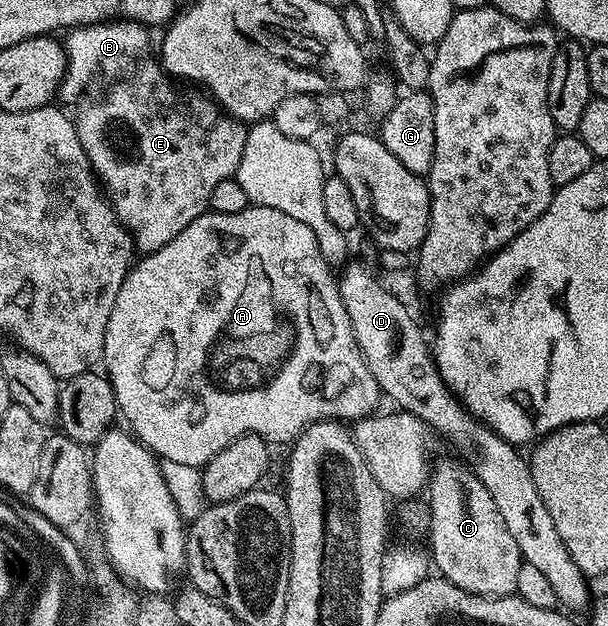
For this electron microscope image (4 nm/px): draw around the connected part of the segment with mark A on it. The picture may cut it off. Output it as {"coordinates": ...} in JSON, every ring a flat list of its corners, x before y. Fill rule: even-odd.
{"coordinates":[[252,204,243,212,206,212,191,220,191,224,187,224,175,240,163,244,163,248,144,255,140,260,142,262,138,261,123,280,119,296,115,296,115,308,111,308,111,320,107,320,103,366,106,366,104,369,117,397,120,417,129,421,128,429,137,441,149,447,158,459,176,460,178,464,204,468,215,455,223,452,223,448,227,448,227,444,231,444,231,440,244,434,258,434,270,444,289,444,316,422,368,418,378,409,377,401,382,401,382,392,355,344,351,320,339,296,334,267,323,256,319,240,315,240,315,232,311,232,307,224,287,216,287,212,279,212,279,208]]}

